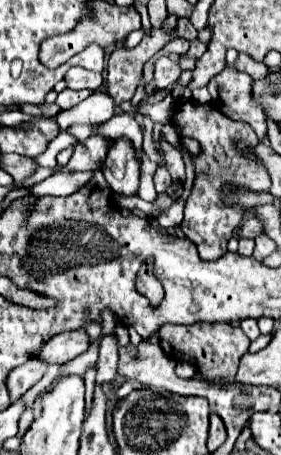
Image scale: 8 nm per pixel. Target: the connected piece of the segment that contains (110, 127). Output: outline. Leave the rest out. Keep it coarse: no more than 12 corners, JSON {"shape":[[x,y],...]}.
{"shape":[[128,112],[112,116],[98,128],[100,136],[128,136],[142,157],[143,134]]}

